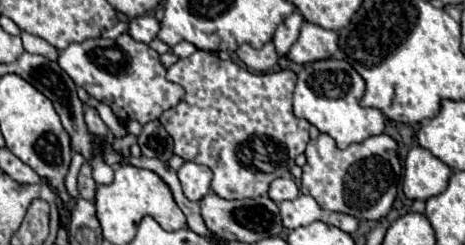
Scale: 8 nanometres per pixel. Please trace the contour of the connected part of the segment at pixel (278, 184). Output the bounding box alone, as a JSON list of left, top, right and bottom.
[267,177,299,203]

